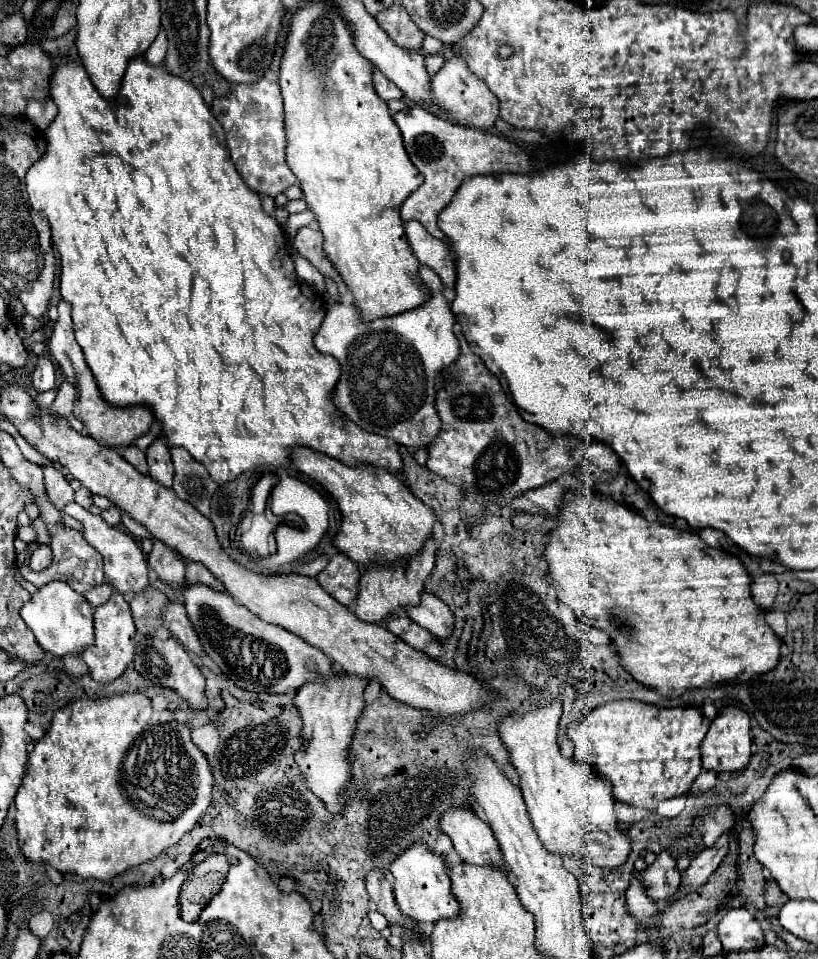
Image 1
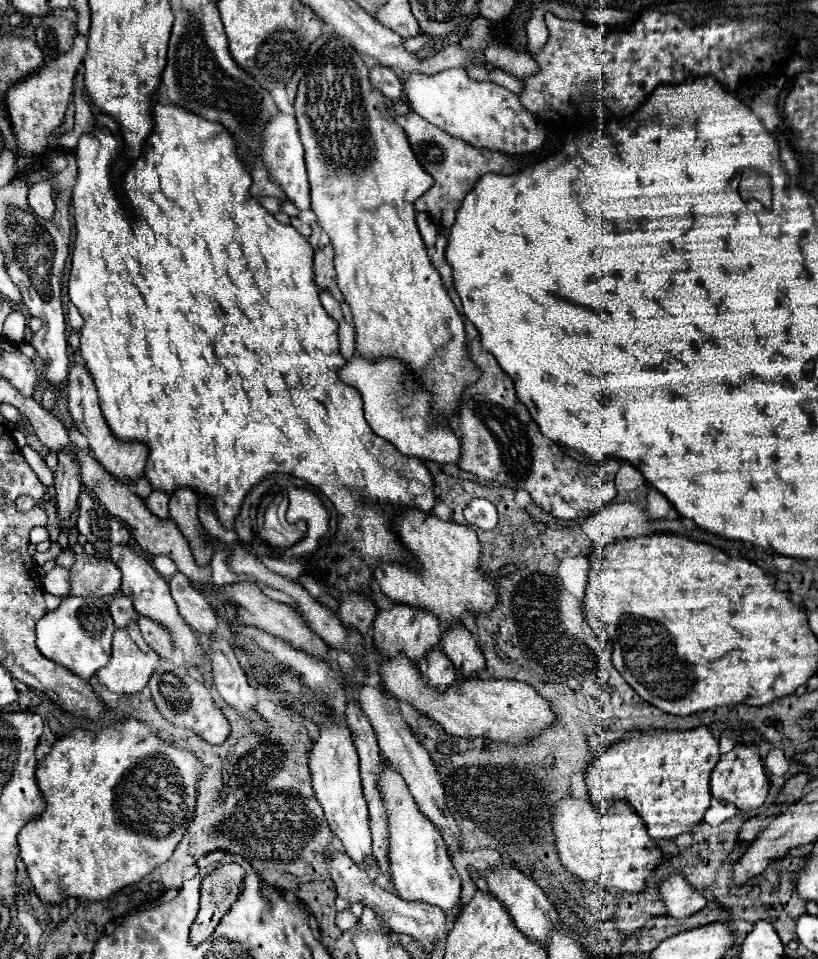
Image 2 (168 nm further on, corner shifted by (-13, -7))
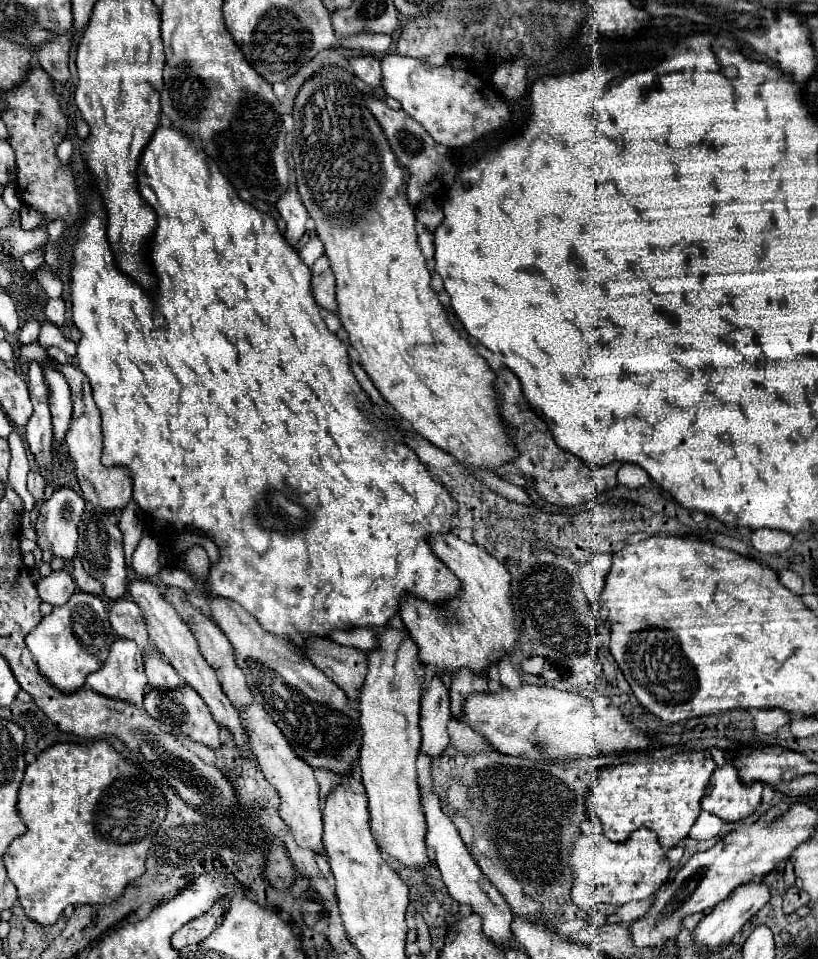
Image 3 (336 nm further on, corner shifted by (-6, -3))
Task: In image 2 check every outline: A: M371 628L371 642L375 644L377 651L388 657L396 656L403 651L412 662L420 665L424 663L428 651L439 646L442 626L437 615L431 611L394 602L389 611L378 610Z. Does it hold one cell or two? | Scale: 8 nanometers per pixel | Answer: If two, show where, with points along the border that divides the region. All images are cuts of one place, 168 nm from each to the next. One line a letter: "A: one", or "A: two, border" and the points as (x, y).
A: one

